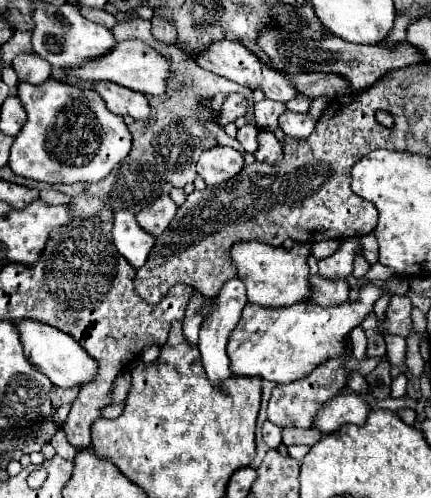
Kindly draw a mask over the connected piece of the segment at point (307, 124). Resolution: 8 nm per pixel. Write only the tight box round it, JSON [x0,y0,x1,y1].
[280,110,316,138]

